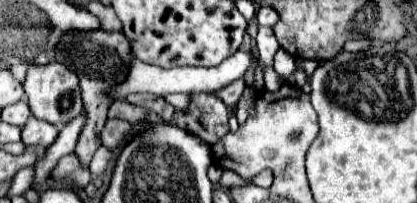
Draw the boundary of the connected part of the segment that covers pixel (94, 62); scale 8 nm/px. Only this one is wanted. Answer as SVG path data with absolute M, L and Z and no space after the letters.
M67 31L61 35L57 47L55 47L55 61L63 63L67 69L71 69L79 77L83 103L87 107L87 123L79 135L75 155L83 163L83 167L89 167L93 153L101 145L99 133L105 125L105 113L111 105L109 99L105 99L105 89L121 83L129 71L129 43L123 33L105 33L105 31Z

